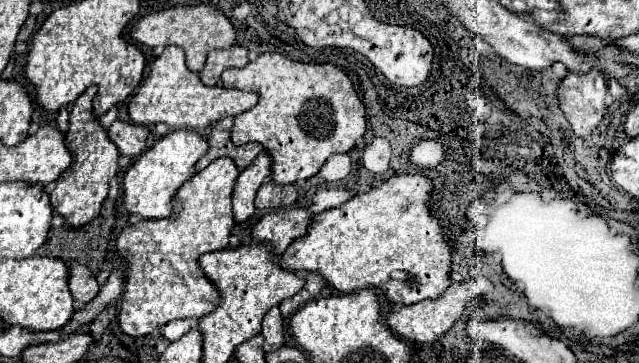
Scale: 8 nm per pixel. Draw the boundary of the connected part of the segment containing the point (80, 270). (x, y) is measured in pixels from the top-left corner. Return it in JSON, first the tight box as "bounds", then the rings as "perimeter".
{"bounds":[70,262,100,304],"perimeter":[[[72,262],[70,264],[70,290],[72,290],[74,300],[86,304],[98,294],[100,284],[96,282],[92,272],[84,264]]]}

